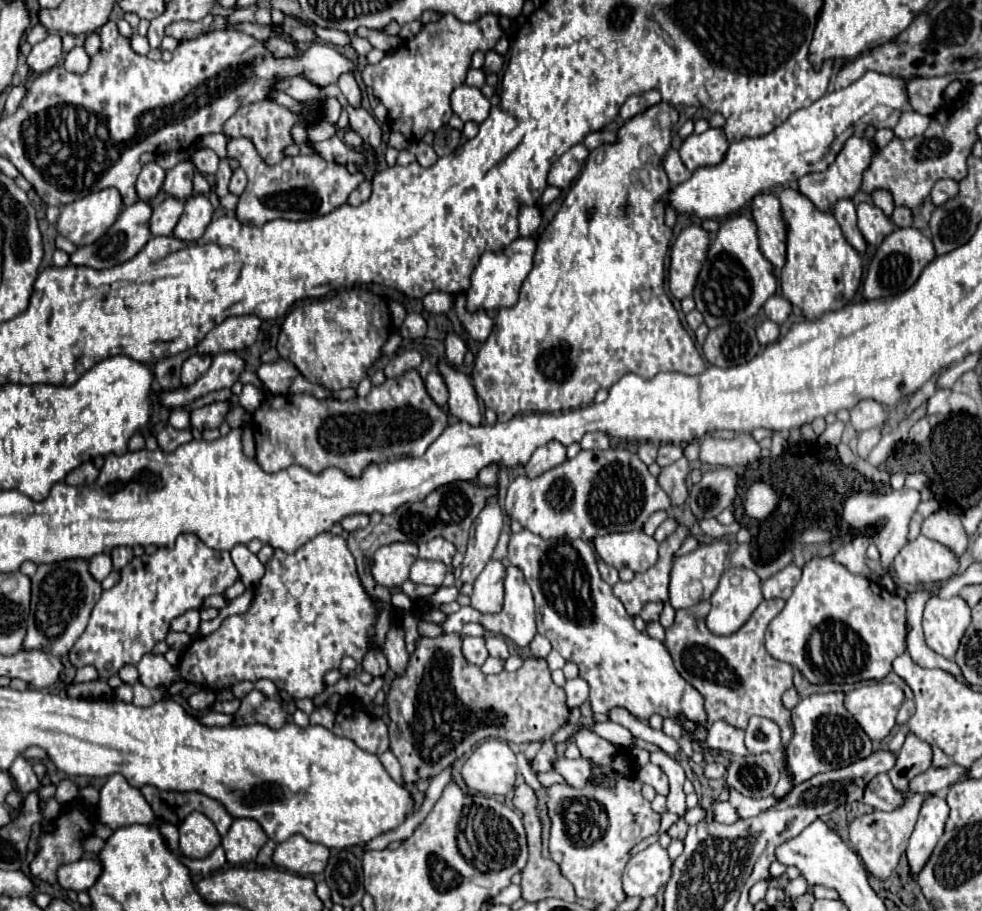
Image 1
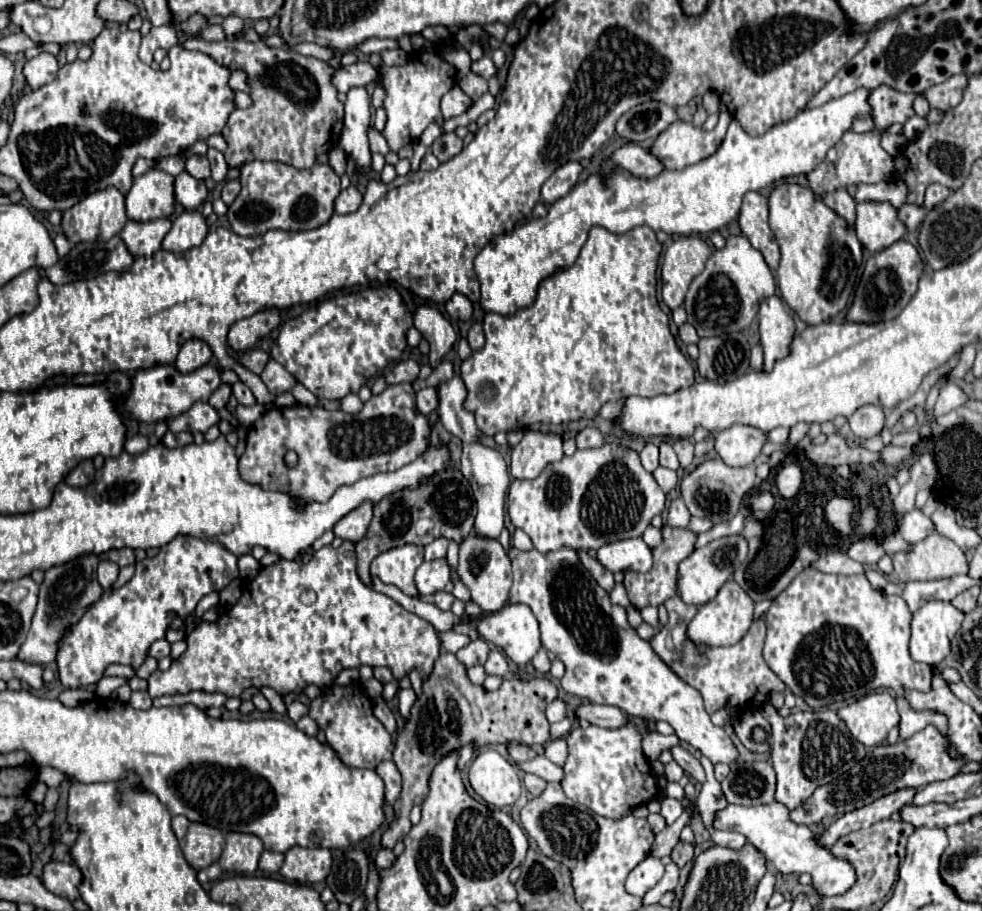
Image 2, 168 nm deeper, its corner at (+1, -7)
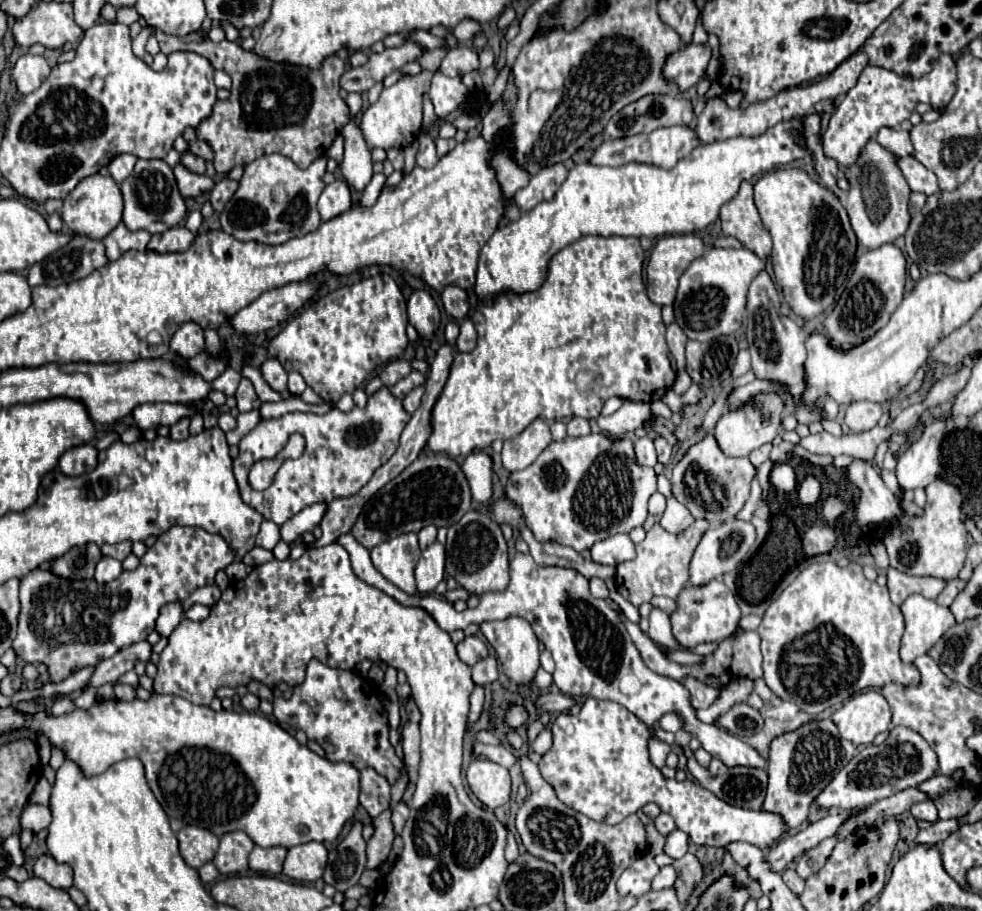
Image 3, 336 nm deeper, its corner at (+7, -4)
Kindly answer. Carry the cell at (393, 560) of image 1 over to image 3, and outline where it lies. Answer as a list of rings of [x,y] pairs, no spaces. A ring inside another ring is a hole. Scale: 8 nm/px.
[[[406,533],[394,539],[388,539],[376,545],[372,551],[374,567],[396,587],[406,591],[408,595],[416,595],[416,581],[414,581],[414,567],[416,559],[420,557],[418,537],[416,533]]]

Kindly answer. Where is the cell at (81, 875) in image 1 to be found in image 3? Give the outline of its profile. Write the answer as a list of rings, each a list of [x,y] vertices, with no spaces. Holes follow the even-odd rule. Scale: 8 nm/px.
[[[42,855],[34,863],[34,875],[44,879],[48,885],[56,889],[72,887],[72,869],[68,865],[58,863],[52,855]]]

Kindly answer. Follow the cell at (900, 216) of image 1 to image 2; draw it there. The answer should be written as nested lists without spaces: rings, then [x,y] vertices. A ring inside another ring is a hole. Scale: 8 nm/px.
[[[904,204],[898,210],[898,214],[900,214],[902,222],[908,226],[908,230],[914,232],[920,226],[920,222],[922,222],[922,218],[926,214],[926,208],[924,206],[918,206],[918,204]]]

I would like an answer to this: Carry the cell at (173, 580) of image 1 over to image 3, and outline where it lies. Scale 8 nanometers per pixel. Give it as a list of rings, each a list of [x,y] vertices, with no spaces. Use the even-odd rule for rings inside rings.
[[[174,525],[156,539],[134,571],[122,571],[118,579],[106,583],[100,591],[96,591],[94,581],[62,581],[50,571],[34,569],[20,581],[22,611],[18,619],[18,637],[12,647],[26,663],[44,663],[50,683],[62,683],[76,669],[96,665],[128,645],[144,641],[148,633],[154,631],[158,613],[166,603],[184,601],[194,589],[212,585],[216,573],[226,569],[232,561],[234,553],[220,535],[206,533],[198,527]],[[44,587],[60,593],[64,591],[62,597],[70,601],[72,611],[78,615],[76,627],[62,625],[56,627],[56,631],[46,631],[44,623],[34,619],[34,599]]]

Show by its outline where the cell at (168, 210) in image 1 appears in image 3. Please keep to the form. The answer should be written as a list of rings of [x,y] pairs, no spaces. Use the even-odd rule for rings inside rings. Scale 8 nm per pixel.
[[[120,223],[112,233],[108,233],[108,237],[104,237],[106,255],[110,261],[116,261],[130,249],[144,251],[150,237],[152,235],[148,231],[130,231],[130,229],[126,229],[124,223]]]

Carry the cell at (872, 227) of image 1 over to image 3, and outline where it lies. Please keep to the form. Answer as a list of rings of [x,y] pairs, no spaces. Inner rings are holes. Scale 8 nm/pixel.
[[[870,139],[858,163],[850,167],[848,181],[850,181],[850,191],[846,195],[844,207],[848,211],[858,243],[862,243],[868,249],[878,249],[880,245],[892,243],[894,239],[904,235],[910,223],[910,215],[908,215],[910,187],[896,165],[894,153],[880,147],[876,139]]]

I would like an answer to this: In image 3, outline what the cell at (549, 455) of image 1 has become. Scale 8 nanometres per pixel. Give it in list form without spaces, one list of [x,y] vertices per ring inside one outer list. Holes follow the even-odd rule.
[[[544,419],[532,421],[522,433],[504,441],[504,447],[502,447],[504,469],[508,471],[526,469],[550,443],[552,443],[552,435]]]

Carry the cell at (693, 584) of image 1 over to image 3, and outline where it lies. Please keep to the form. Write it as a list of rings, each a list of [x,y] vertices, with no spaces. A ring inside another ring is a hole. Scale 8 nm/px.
[[[726,521],[718,527],[712,527],[704,533],[702,541],[698,543],[696,551],[694,551],[694,557],[690,561],[690,579],[688,579],[688,585],[690,587],[700,587],[700,585],[706,585],[708,581],[716,579],[718,575],[724,575],[732,569],[736,569],[736,565],[742,561],[742,557],[748,553],[750,545],[754,543],[754,527],[752,523],[746,523],[746,521]]]

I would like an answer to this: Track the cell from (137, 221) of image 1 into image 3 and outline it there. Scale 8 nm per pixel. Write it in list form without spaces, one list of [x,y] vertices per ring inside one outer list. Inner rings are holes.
[[[72,237],[68,245],[46,257],[46,261],[34,263],[28,273],[28,285],[60,285],[74,279],[82,279],[88,273],[108,263],[102,241],[90,237]]]

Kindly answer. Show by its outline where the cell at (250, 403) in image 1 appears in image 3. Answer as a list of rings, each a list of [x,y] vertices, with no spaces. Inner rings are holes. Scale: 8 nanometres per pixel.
[[[242,379],[242,381],[240,381],[238,391],[236,391],[236,401],[238,401],[240,413],[250,411],[250,409],[254,409],[254,407],[260,405],[260,403],[258,403],[258,397],[256,397],[256,393],[254,393],[254,387],[252,387],[252,383],[250,383],[248,379]]]

